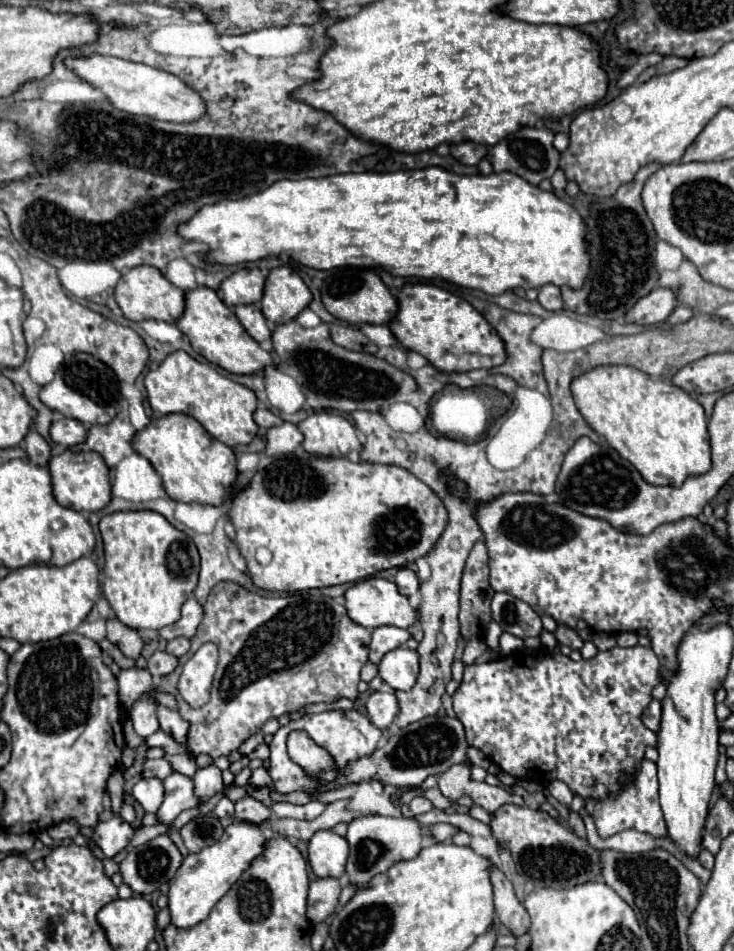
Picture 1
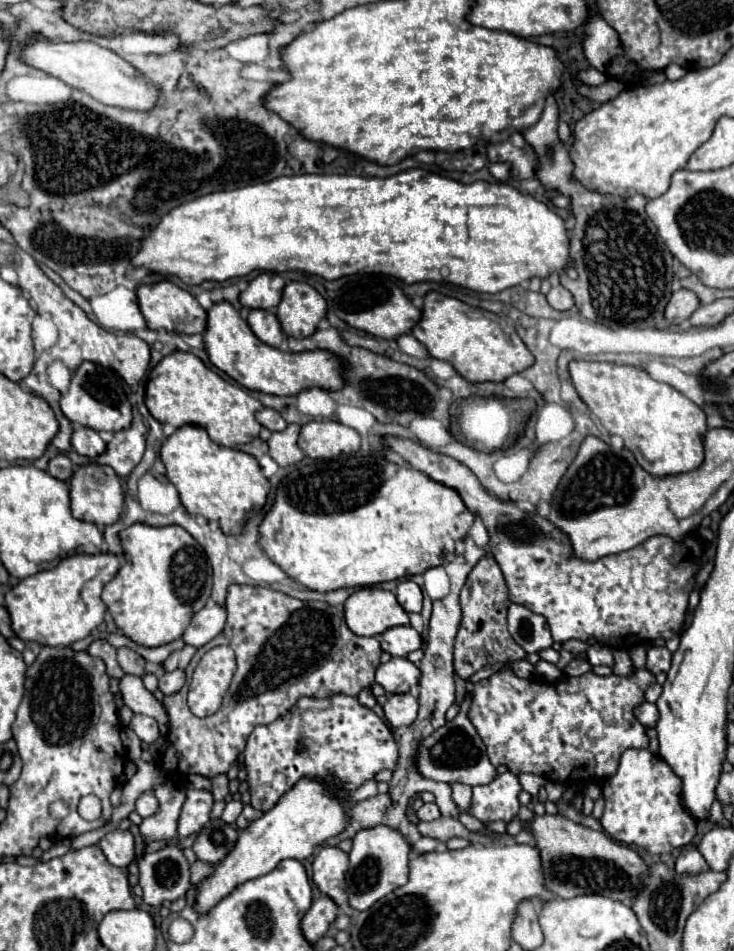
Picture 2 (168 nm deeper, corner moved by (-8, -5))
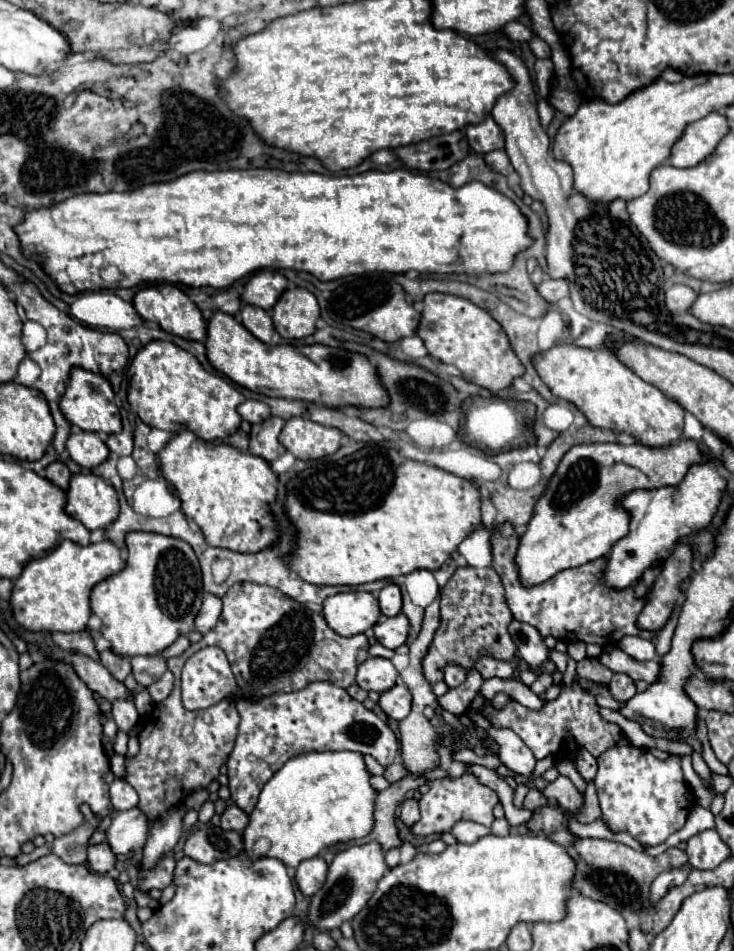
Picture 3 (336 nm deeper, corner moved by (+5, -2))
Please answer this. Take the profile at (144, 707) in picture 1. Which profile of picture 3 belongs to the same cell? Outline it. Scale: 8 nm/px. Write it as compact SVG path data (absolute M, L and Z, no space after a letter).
M115 700L111 712L113 712L113 718L115 718L119 730L123 730L123 732L129 732L139 720L133 700Z

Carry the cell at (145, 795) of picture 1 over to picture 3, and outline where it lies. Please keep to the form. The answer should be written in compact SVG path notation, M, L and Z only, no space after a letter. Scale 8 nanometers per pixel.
M115 778L109 784L109 794L111 794L111 804L115 810L131 810L139 804L139 796L133 790L131 784L127 784L123 778Z

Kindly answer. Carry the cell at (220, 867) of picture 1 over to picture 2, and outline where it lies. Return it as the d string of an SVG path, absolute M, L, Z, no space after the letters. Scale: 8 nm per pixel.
M302 779L276 803L274 809L266 811L260 819L250 823L250 827L242 829L234 849L216 863L212 875L198 883L194 909L200 915L208 915L214 905L228 897L238 885L270 873L282 859L304 861L312 855L314 847L324 843L328 837L338 835L346 825L346 805L342 803L342 797L334 797L330 791L332 783Z

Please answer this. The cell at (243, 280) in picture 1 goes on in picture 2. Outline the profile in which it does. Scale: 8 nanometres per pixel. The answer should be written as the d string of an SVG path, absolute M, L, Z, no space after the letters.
M260 273L252 279L246 291L240 293L240 303L248 309L274 309L282 297L284 279L276 273Z

